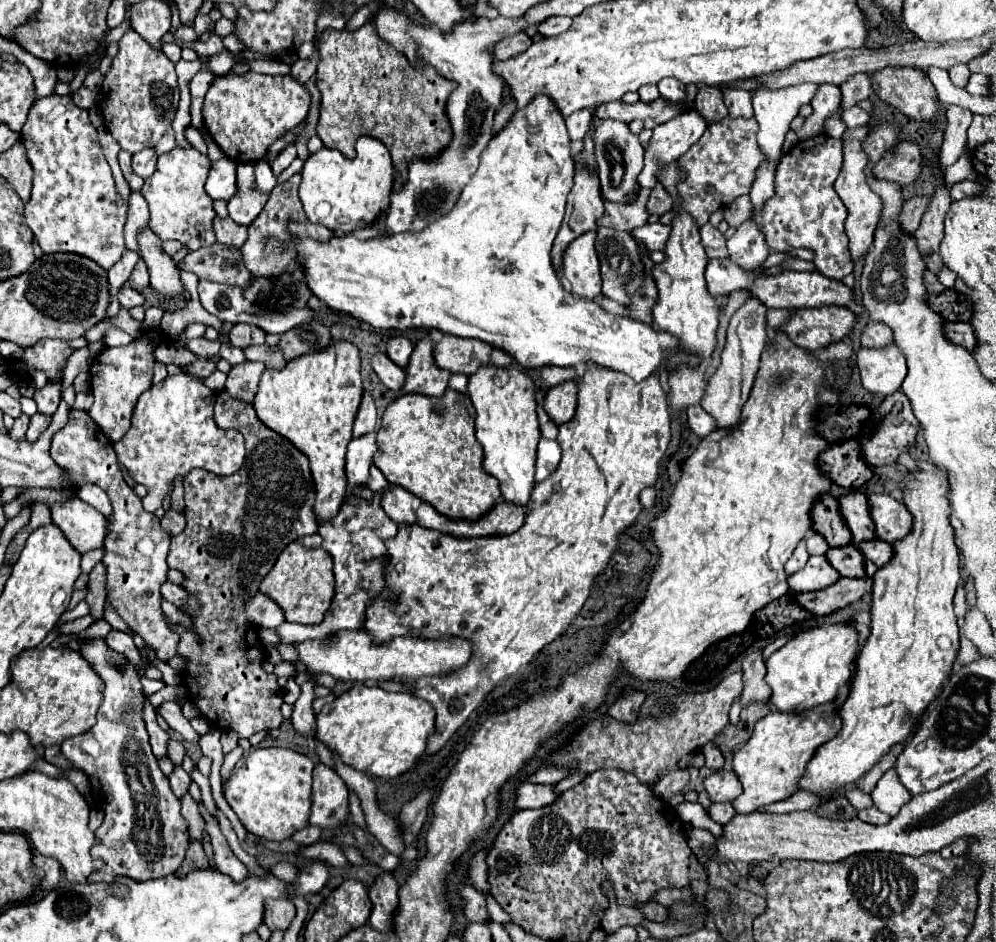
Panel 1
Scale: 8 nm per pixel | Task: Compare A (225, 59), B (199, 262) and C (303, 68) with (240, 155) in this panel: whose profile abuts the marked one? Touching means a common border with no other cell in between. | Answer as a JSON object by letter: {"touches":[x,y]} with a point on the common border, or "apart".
{"A":{"touches":[224,73]},"B":"apart","C":{"touches":[296,79]}}

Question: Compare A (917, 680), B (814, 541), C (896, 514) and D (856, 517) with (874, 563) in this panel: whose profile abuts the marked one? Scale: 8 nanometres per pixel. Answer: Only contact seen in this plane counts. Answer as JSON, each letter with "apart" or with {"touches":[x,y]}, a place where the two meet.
{"A":{"touches":[886,563]},"B":"apart","C":{"touches":[885,541]},"D":{"touches":[866,541]}}

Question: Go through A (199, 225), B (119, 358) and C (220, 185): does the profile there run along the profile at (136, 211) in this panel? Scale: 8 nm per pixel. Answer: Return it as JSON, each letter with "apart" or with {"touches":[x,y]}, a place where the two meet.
{"A":{"touches":[147,207]},"B":"apart","C":"apart"}

